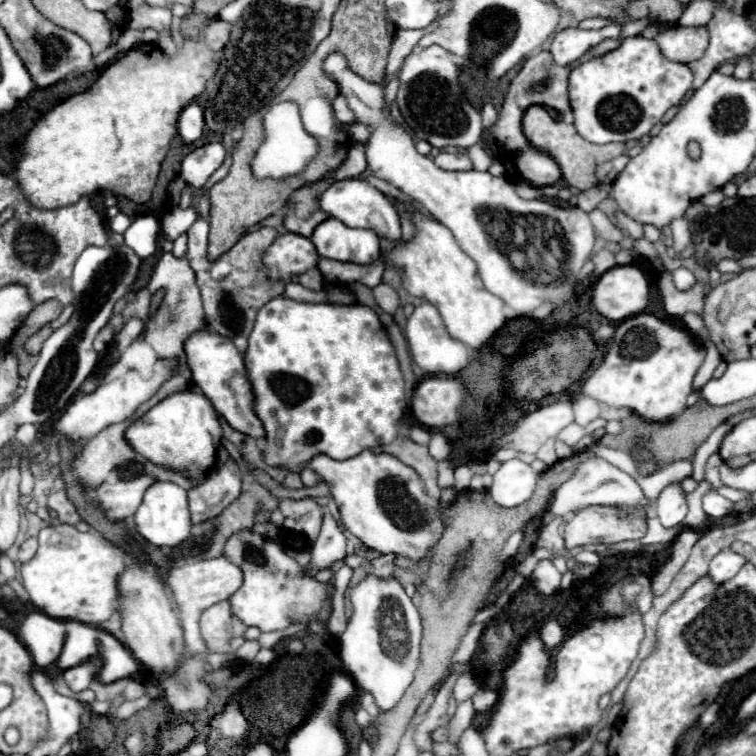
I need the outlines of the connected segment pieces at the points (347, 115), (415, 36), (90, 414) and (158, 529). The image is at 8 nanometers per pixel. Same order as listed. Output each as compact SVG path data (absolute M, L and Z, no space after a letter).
M337 95L337 97L335 97L333 109L335 109L335 115L337 115L337 119L339 119L341 123L345 123L345 125L357 123L357 117L355 117L353 109L349 107L349 103L347 103L347 99L345 99L343 95Z
M439 21L431 23L429 27L425 29L415 29L415 31L397 31L395 35L395 43L391 47L391 53L389 53L389 63L387 63L387 77L385 81L389 81L393 77L393 73L399 71L401 67L401 61L411 53L411 49L417 45L417 41L425 35L425 33L431 33L435 27L437 27Z
M155 363L155 371L151 375L141 375L139 371L127 371L125 375L101 383L93 393L89 395L77 395L69 407L65 409L65 413L59 417L59 421L55 423L55 433L57 435L65 435L73 441L89 441L91 437L95 437L101 429L125 421L133 415L133 411L145 403L151 395L155 395L157 387L161 387L161 383L165 381L165 375L169 375L169 371L173 369L173 363Z
M155 481L143 497L141 507L135 513L135 525L143 539L157 547L177 547L191 535L191 519L189 519L189 503L187 491L169 481Z

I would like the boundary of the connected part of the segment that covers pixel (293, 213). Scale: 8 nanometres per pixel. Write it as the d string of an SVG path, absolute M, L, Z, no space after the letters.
M319 181L315 185L303 187L301 191L295 191L291 195L289 205L287 205L289 211L283 221L287 231L303 235L303 237L311 237L313 229L329 217L319 207L319 199L327 187L329 187L327 181Z

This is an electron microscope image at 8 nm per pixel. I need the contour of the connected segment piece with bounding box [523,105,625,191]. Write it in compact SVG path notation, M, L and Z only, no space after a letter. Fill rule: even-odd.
M533 105L533 107L529 107L525 111L523 127L525 127L525 137L533 143L533 147L549 153L559 163L563 179L569 183L571 189L577 189L577 191L587 191L587 189L599 185L599 181L597 181L597 167L625 153L625 143L593 145L593 143L581 139L573 125L567 125L563 121L551 119L551 115L543 107L539 107L539 105Z

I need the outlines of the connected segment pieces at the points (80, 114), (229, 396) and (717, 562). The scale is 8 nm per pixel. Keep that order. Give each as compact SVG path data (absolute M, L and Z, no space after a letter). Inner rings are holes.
M225 21L211 23L205 43L203 37L185 39L179 55L173 59L169 59L157 47L153 49L153 45L139 45L111 63L91 89L65 99L45 117L41 117L23 141L23 155L15 175L25 195L29 195L29 201L35 207L55 209L75 203L83 195L93 195L95 191L111 191L131 199L133 203L147 203L151 199L161 163L171 149L171 141L177 137L179 113L195 97L199 97L207 83L215 77L231 29L233 25Z
M195 331L183 345L185 355L187 355L187 365L191 369L193 375L193 383L203 391L203 395L213 403L215 411L225 417L225 421L253 437L265 437L265 431L261 427L261 421L257 419L255 411L253 411L253 393L249 387L249 379L245 375L245 365L243 365L243 357L237 351L237 347L231 343L231 339L225 339L223 335L211 333L211 331Z
M723 551L713 559L713 563L709 567L709 577L715 585L721 585L727 579L731 579L741 569L743 563L745 563L745 559L741 555L733 553L733 551Z

